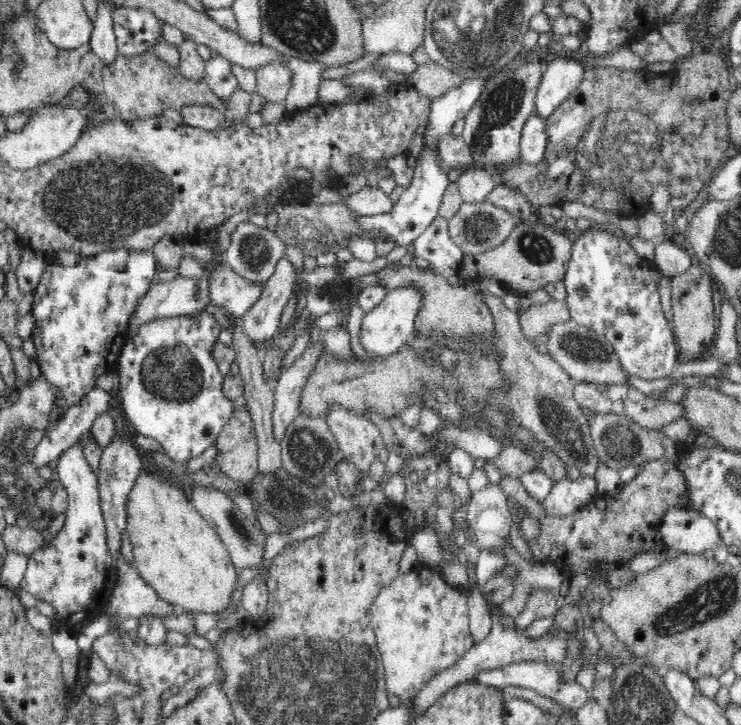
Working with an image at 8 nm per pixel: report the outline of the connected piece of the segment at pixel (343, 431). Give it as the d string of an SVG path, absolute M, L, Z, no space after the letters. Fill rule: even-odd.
M340 405L328 406L328 414L324 416L324 421L326 421L326 425L330 427L330 431L336 437L343 458L355 464L361 472L370 472L369 478L379 482L386 473L385 468L389 467L390 452L376 423L372 422L367 416L350 412Z

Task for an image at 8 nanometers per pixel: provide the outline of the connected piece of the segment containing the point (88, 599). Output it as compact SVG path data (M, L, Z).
M78 440L57 458L56 478L66 489L69 502L64 528L56 534L48 548L36 550L26 560L26 572L19 588L24 588L36 599L52 604L58 610L60 622L78 630L82 624L100 616L94 612L110 590L112 570L116 572L114 558L110 554L106 525L101 511L97 476L86 461L83 446Z

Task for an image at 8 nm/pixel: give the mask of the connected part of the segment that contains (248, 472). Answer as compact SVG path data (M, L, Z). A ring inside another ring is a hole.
M247 407L234 410L228 424L222 427L214 443L218 452L215 458L216 464L220 466L220 470L232 478L239 487L245 489L251 480L255 478L257 472L258 446L254 421Z

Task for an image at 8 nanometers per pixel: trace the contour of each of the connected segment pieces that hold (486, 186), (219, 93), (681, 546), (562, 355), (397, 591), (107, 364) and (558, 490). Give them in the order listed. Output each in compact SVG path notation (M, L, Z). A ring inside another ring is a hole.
M475 167L462 172L457 180L463 200L470 203L486 201L486 196L496 188L496 185L497 181L494 180L491 171Z
M221 55L212 56L205 63L205 81L210 90L222 101L228 102L232 93L238 88L236 77L231 71L230 63Z
M688 506L670 507L654 529L658 541L672 551L702 553L708 548L714 551L723 546L715 524Z
M574 320L558 322L551 326L543 347L546 352L574 379L592 384L627 385L629 374L618 364L618 355L610 347L606 338L593 331L589 332L584 326Z
M407 567L390 584L381 588L371 606L369 622L374 627L375 642L383 666L386 690L401 701L406 701L445 668L452 667L476 642L470 632L467 593L459 587L450 586L442 579L438 569L427 567L411 571Z
M128 248L107 249L94 258L80 258L74 268L64 266L48 266L34 290L34 329L31 339L36 348L36 357L41 374L52 387L58 389L58 400L53 408L53 416L60 418L62 412L76 406L91 391L92 386L99 386L100 374L110 372L122 352L122 346L128 338L130 316L134 316L137 303L146 296L150 288L158 282L158 263L154 252L150 250L134 250Z
M564 477L554 484L542 503L545 512L552 516L566 516L580 507L588 506L596 494L594 477L579 477L576 480Z

